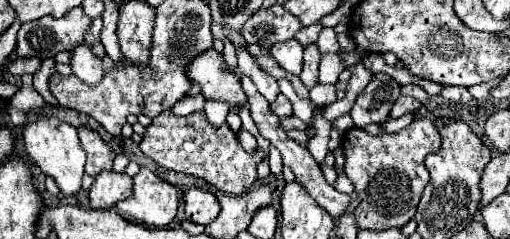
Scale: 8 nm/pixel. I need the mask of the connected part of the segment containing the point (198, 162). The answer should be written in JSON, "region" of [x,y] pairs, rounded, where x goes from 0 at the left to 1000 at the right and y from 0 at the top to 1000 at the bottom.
{"region":[[[335,464],[312,473],[312,490],[304,490],[288,531],[273,615],[308,690],[378,741],[394,741],[445,816],[480,808],[504,749],[504,682],[520,657],[512,623],[500,649],[488,649],[469,607],[461,556],[445,523],[418,540],[406,515],[398,464],[386,464],[367,490],[343,490]]]}

